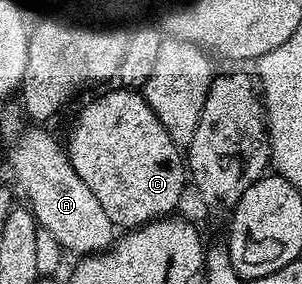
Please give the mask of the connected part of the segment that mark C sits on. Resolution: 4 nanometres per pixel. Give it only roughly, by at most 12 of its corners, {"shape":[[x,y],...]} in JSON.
{"shape":[[104,93],[70,165],[115,229],[179,211],[188,164],[143,93]]}

